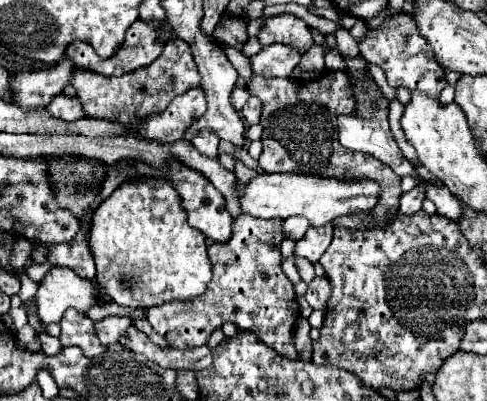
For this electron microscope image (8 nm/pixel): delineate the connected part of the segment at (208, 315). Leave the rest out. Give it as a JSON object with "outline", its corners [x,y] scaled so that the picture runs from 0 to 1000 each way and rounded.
{"outline":[[[491,534],[478,549],[478,589],[462,608],[429,613],[429,648],[437,658],[437,693],[425,708],[425,723],[384,753],[363,758],[331,758],[302,773],[302,798],[318,818],[322,833],[347,848],[355,868],[405,868],[425,858],[437,823],[454,818],[458,803],[478,803],[491,828],[524,828],[528,843],[561,868],[573,888],[593,898],[614,898],[614,878],[602,858],[602,823],[610,803],[610,738],[598,698],[577,678],[577,623],[573,608],[581,599],[581,549],[536,549],[511,534]]]}

